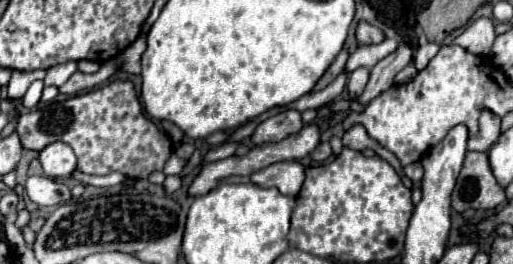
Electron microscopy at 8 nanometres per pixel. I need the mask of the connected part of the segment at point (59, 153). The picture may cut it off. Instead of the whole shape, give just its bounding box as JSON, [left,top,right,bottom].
[38,142,76,178]

